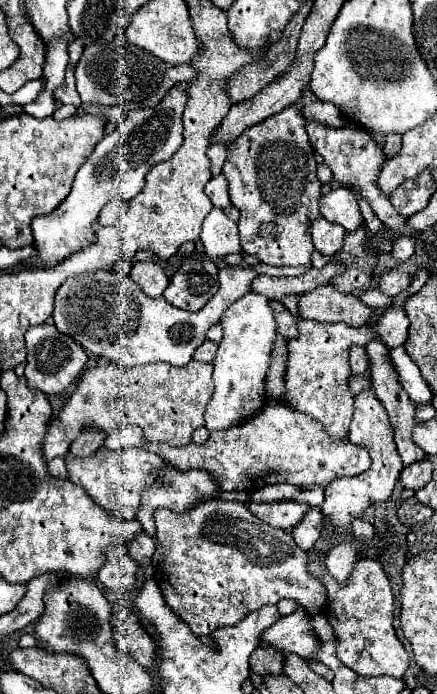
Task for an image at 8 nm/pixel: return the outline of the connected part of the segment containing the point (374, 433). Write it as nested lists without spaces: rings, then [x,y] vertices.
[[[366,390],[366,392],[360,392],[354,396],[354,416],[352,416],[348,440],[356,446],[368,448],[372,466],[354,478],[338,478],[338,480],[330,482],[330,486],[326,486],[322,514],[330,522],[336,536],[346,534],[350,530],[352,520],[360,518],[372,504],[388,500],[394,490],[394,484],[404,468],[404,464],[398,456],[398,450],[396,450],[396,444],[392,440],[392,426],[390,426],[388,414],[372,390]]]

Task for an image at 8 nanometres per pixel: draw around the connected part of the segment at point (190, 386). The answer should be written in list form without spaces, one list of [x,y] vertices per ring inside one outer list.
[[[190,360],[186,366],[176,368],[166,362],[120,368],[114,362],[90,368],[82,374],[80,384],[66,406],[56,418],[50,420],[42,440],[42,456],[46,462],[64,456],[72,440],[84,426],[96,426],[104,432],[120,424],[136,424],[144,428],[150,442],[166,442],[170,446],[184,446],[190,442],[192,432],[204,426],[204,408],[212,398],[212,364]]]

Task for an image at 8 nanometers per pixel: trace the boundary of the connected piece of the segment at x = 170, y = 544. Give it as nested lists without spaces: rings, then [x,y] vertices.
[[[206,500],[194,506],[190,512],[168,512],[160,508],[154,512],[158,540],[164,550],[164,564],[154,574],[166,604],[190,626],[196,636],[208,636],[214,628],[238,624],[250,612],[266,606],[278,604],[282,598],[292,598],[300,606],[306,606],[310,614],[318,614],[326,604],[326,588],[320,580],[314,580],[308,572],[308,552],[298,548],[290,532],[276,530],[250,514],[248,506],[242,502],[226,500]]]

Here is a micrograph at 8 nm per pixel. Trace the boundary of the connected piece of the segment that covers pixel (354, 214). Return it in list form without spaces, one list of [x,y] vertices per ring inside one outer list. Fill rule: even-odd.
[[[340,186],[322,196],[320,200],[320,212],[326,220],[344,226],[348,232],[358,230],[364,224],[358,200],[350,188]]]

